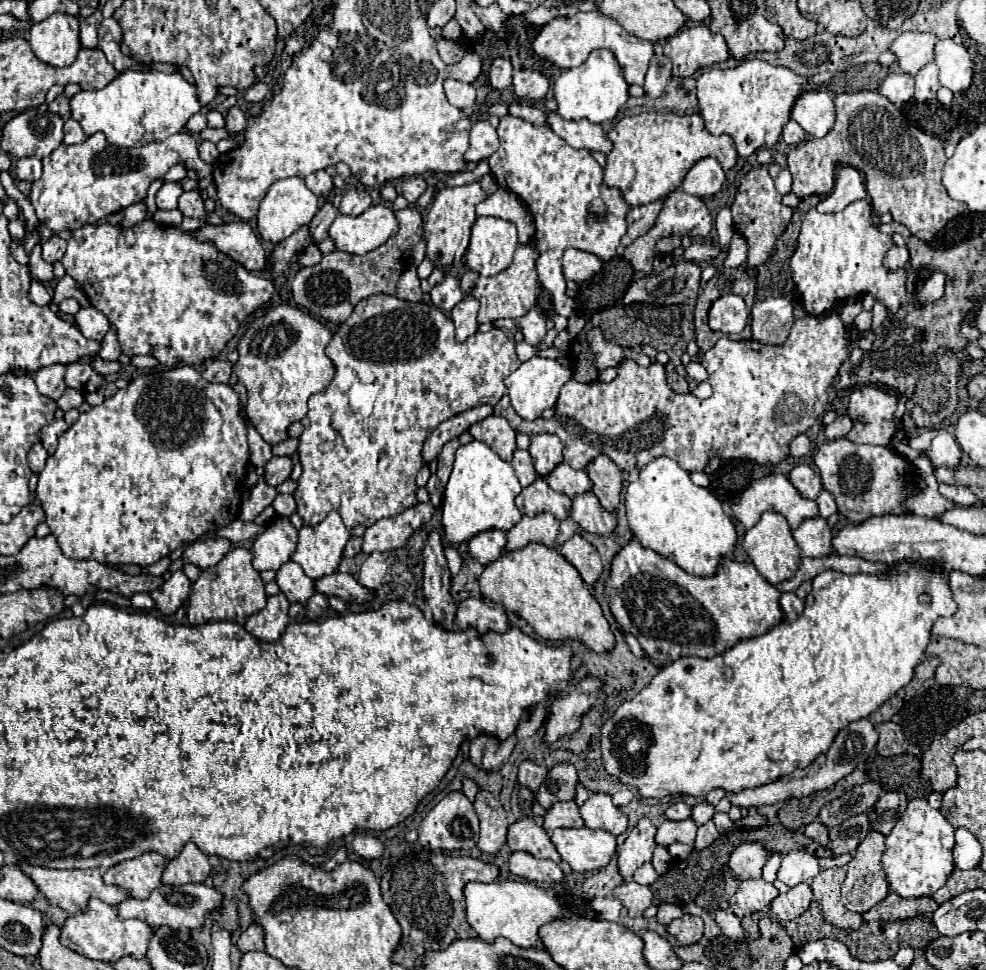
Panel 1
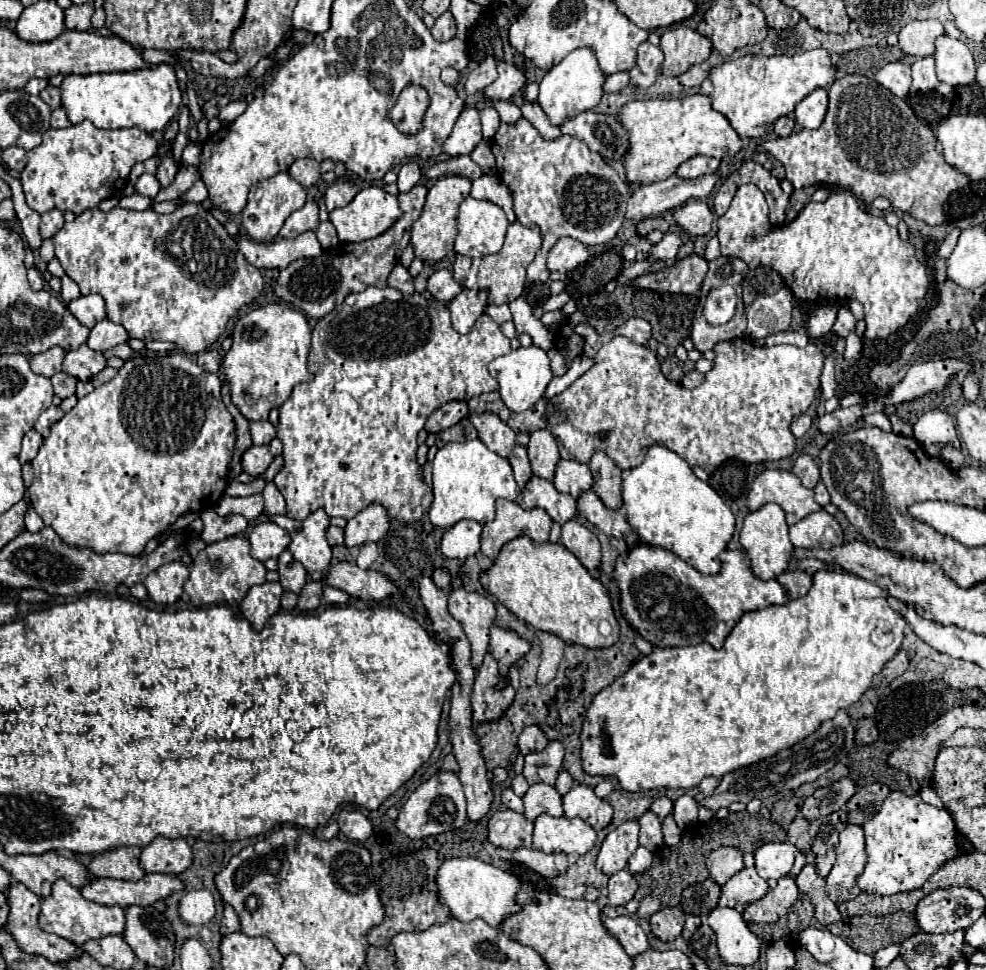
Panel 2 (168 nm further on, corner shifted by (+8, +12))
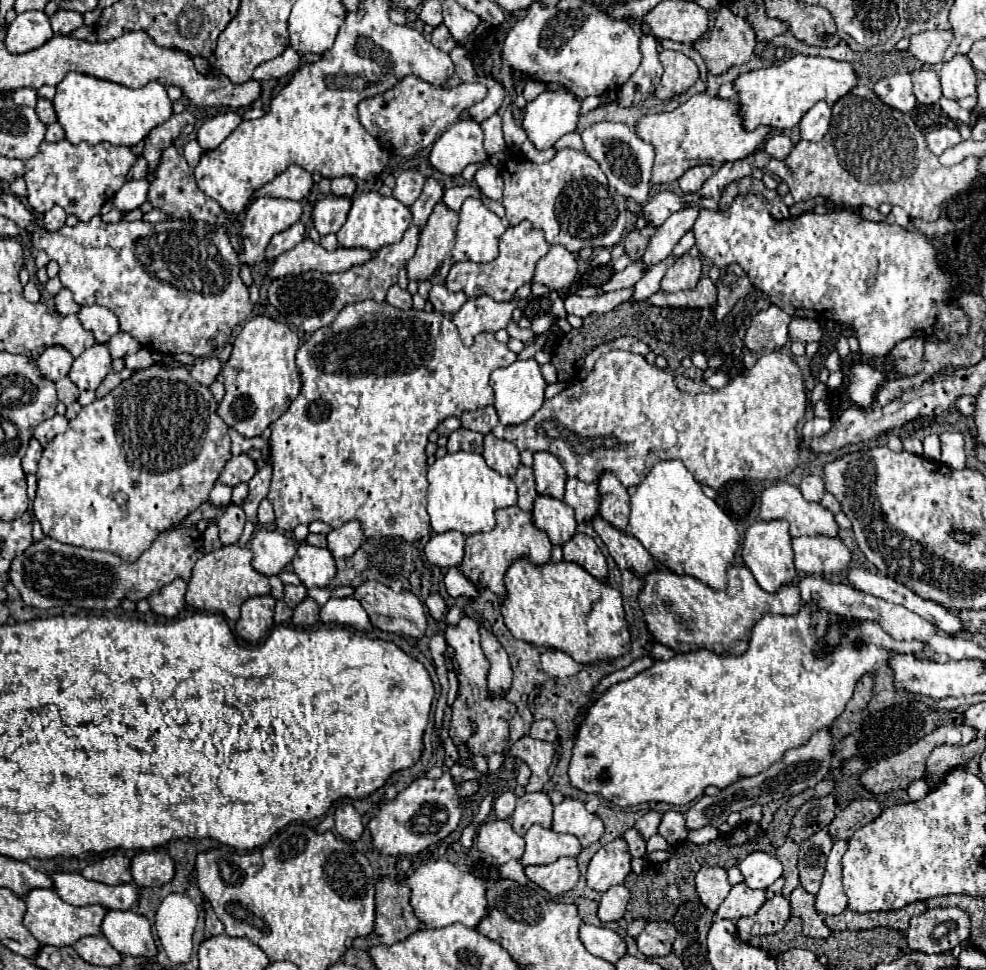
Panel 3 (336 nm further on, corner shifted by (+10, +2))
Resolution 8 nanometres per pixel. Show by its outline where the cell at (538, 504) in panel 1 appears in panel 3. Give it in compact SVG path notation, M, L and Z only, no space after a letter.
M537 496L535 506L533 506L533 524L547 532L553 544L563 544L575 534L575 516L573 508L567 506L563 500L549 498L549 496Z

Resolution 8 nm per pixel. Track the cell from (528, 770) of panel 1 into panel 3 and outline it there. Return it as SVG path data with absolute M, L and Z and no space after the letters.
M535 720L531 730L529 730L529 736L535 740L543 740L543 742L555 742L557 730L555 730L555 724L551 720Z

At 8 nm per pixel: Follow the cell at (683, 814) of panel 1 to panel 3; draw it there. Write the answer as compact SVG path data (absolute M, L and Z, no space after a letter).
M651 810L651 812L643 814L643 816L637 820L635 828L639 830L639 834L641 834L645 840L649 840L653 834L657 834L659 824L661 824L661 814L655 812L655 810Z

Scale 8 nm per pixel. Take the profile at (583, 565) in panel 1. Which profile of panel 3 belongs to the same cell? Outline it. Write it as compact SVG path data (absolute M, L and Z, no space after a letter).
M575 534L569 542L565 542L563 544L563 560L579 564L597 580L603 580L607 576L605 556L591 536Z

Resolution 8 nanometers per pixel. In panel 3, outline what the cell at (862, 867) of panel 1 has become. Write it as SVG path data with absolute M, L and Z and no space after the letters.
M837 840L827 858L825 876L823 876L821 890L817 892L817 902L815 902L815 908L821 916L841 914L847 908L847 896L843 892L843 882L841 882L843 880L841 858L847 852L847 848L849 848L847 840Z

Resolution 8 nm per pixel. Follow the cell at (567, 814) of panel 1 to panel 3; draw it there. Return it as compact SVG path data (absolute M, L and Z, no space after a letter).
M545 792L525 794L517 798L517 808L511 816L511 826L517 834L525 834L533 824L551 828L553 822L553 804Z

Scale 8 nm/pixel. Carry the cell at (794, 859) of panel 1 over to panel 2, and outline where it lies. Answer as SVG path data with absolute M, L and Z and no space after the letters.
M789 842L763 844L755 850L755 870L765 880L779 880L791 870L795 856L797 848Z

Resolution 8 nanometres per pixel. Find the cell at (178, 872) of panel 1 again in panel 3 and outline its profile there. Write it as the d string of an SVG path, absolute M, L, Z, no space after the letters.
M139 852L131 860L131 874L137 886L163 886L173 880L175 864L167 852Z

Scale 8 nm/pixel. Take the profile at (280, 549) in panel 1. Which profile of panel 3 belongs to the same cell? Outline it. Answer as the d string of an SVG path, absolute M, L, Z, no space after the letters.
M261 528L259 532L253 534L251 552L253 568L265 576L275 576L291 562L291 558L297 552L297 546L285 534Z

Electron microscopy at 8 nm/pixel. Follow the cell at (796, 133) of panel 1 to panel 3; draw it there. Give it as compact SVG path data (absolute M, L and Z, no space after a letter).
M775 132L775 134L767 140L767 144L765 144L765 152L767 152L771 158L777 158L777 160L787 158L789 152L791 152L791 148L793 148L793 142L789 140L789 136L785 136L785 134L781 134L781 132Z

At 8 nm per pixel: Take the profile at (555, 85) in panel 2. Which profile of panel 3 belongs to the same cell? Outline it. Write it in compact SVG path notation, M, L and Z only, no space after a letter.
M565 86L557 88L557 90L545 90L543 94L539 94L533 102L527 104L525 108L525 118L523 118L523 128L527 130L529 140L535 144L535 148L539 150L547 150L551 148L561 136L573 132L577 128L581 116L581 100Z

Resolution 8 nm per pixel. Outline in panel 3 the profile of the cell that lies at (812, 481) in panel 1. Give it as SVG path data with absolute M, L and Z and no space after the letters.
M805 476L801 480L801 486L799 488L801 488L803 498L809 500L809 502L819 502L821 496L823 496L823 492L825 492L823 478L819 478L819 476Z

